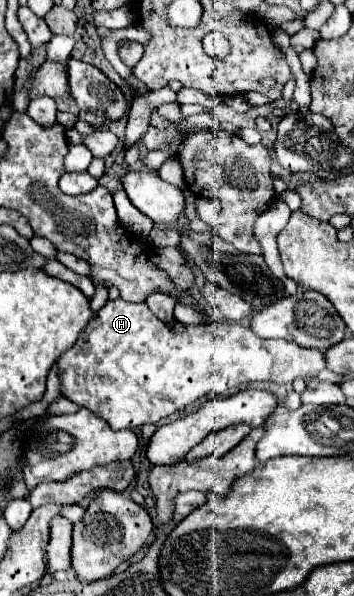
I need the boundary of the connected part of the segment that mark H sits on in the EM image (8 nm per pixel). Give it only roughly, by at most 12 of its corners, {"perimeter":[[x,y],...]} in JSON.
{"perimeter":[[109,299],[57,359],[113,431],[215,391],[293,383],[323,351],[243,323],[173,333]]}

